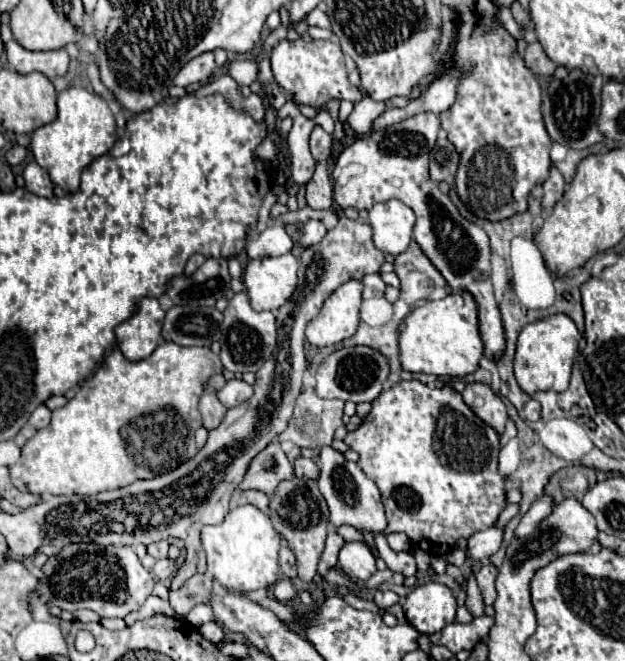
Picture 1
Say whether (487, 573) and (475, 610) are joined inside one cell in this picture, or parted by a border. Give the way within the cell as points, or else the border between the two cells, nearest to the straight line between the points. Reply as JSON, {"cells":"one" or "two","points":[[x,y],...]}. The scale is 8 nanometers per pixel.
{"cells":"two","points":[[476,571],[476,580],[486,606]]}

